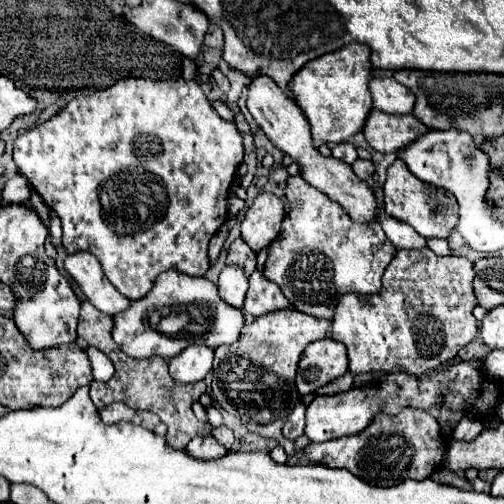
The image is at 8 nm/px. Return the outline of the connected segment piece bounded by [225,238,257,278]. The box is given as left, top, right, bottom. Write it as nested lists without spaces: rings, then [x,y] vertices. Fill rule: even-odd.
[[[237,238],[237,240],[233,240],[233,244],[229,246],[225,264],[237,264],[237,266],[241,266],[243,272],[245,272],[245,276],[249,278],[249,276],[255,272],[257,254],[255,254],[241,238]]]

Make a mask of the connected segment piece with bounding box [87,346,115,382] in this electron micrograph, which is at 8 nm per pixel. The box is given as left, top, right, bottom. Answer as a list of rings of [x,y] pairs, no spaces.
[[[93,346],[87,348],[87,354],[89,354],[91,364],[93,364],[93,376],[95,376],[95,380],[107,382],[107,380],[113,376],[113,372],[115,372],[113,362],[111,362],[101,350],[97,350],[97,348],[93,348]]]

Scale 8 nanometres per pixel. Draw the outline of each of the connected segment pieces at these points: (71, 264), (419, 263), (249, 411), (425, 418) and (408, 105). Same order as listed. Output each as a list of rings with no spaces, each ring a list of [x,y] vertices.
[[[73,252],[65,258],[65,270],[73,276],[73,280],[83,288],[89,302],[105,312],[105,314],[117,314],[125,308],[129,308],[129,300],[109,284],[107,276],[103,274],[103,268],[99,260],[91,252]]]
[[[429,248],[421,250],[397,250],[389,266],[383,274],[383,288],[371,296],[345,294],[341,296],[331,334],[335,340],[347,346],[349,356],[349,372],[363,374],[389,374],[389,372],[407,372],[421,376],[427,370],[435,370],[441,364],[453,360],[459,350],[463,350],[477,334],[479,322],[473,316],[473,308],[477,306],[477,298],[473,292],[473,264],[467,258],[459,256],[437,256]]]
[[[293,308],[275,310],[255,318],[251,326],[243,326],[239,338],[233,344],[223,344],[215,350],[213,360],[213,398],[219,408],[237,416],[251,432],[265,438],[275,438],[289,458],[297,452],[295,442],[285,440],[281,428],[299,400],[295,388],[297,362],[307,344],[325,338],[329,322],[305,316]]]
[[[405,408],[393,418],[387,414],[377,414],[375,422],[361,434],[309,444],[305,448],[305,456],[329,468],[345,468],[373,486],[395,486],[407,478],[429,478],[443,464],[445,450],[447,442],[441,434],[439,422],[425,410]]]
[[[373,78],[369,82],[373,108],[387,114],[411,114],[415,96],[409,88],[399,84],[395,78]]]

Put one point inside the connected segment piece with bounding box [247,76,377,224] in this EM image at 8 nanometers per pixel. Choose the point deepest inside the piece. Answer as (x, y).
(284, 123)

